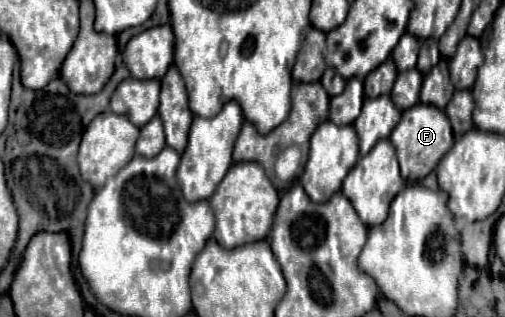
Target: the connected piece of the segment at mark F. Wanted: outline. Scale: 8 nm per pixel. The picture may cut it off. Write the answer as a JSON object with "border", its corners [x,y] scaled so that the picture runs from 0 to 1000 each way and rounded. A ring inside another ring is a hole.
{"border":[[[830,325],[822,338],[814,338],[810,350],[798,350],[798,369],[794,369],[790,394],[778,407],[770,438],[786,470],[794,558],[806,571],[826,571],[826,565],[838,565],[842,552],[850,552],[865,527],[869,502],[893,470],[897,413],[885,382],[885,363],[873,344]]]}

